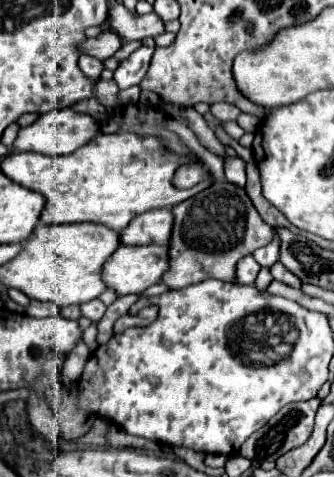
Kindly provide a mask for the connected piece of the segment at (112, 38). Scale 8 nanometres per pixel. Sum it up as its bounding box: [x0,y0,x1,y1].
[82,31,124,61]

